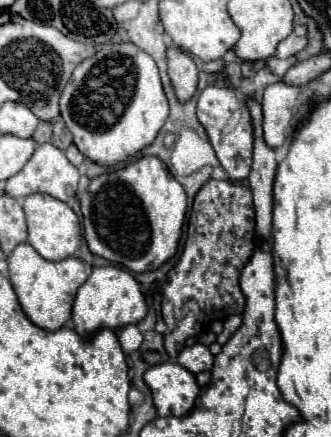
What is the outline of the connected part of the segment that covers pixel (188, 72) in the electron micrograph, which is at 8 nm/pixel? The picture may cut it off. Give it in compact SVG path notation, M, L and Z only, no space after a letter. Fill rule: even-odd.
M176 47L168 49L168 77L180 103L186 103L194 97L198 89L198 69L190 55L184 55Z

